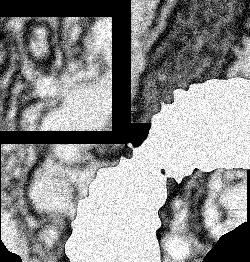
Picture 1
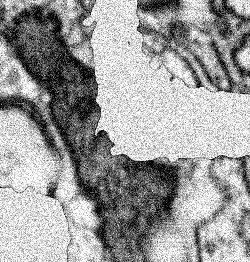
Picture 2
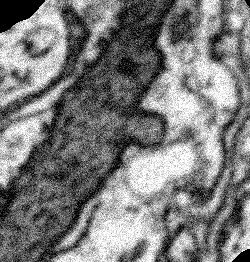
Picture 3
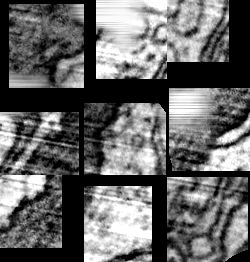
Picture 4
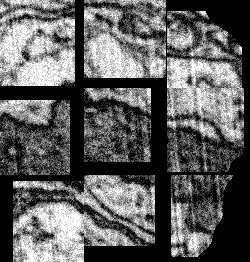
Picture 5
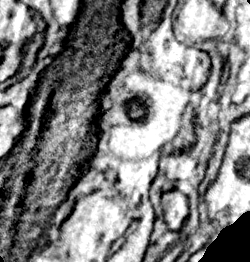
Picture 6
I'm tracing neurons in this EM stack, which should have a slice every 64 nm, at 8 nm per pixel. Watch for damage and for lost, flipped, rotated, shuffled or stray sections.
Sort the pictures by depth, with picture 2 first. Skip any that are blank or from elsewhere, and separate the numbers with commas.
2, 4, 5, 3, 1, 6

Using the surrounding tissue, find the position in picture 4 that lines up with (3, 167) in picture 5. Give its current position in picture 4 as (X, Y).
(46, 151)

